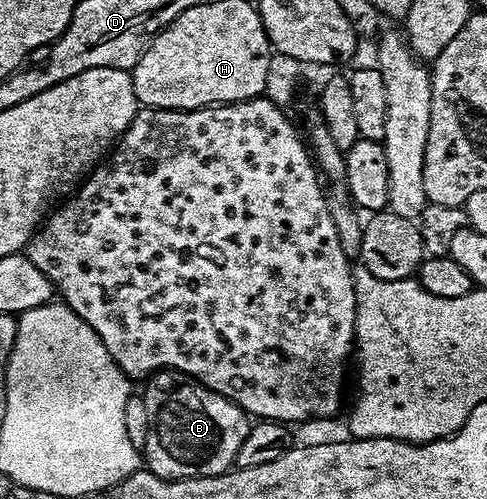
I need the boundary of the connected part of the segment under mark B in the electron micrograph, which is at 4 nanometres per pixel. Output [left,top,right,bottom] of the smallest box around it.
[142,369,250,479]

